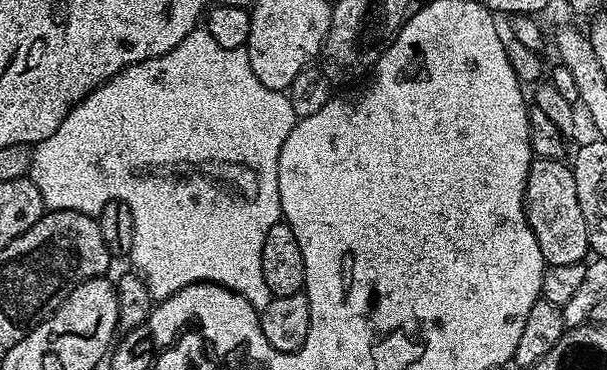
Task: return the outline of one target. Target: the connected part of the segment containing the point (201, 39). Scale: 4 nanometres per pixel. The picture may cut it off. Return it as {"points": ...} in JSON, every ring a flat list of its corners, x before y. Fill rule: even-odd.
{"points":[[204,28,191,31,171,52,163,52,163,56,148,58,142,62,128,66,114,76,108,78,99,88,92,90,84,100,78,102,69,115,43,141,32,147,33,159,28,177,33,179,35,188,39,188,39,196,43,196,46,211,62,209,61,190,89,190,89,198,96,204,122,202,131,208,131,220,135,220,135,240,131,240,131,252,128,261,133,261,132,269,140,274,155,300,170,298,177,290,187,288,196,282,213,282,217,286,226,286,234,295,245,297,244,301,260,312,271,304,274,298,271,288,267,288,267,280,263,280,263,240,267,240,267,232,276,222,282,221,281,197,279,196,279,152,283,148,283,140,291,136,291,128,298,124,295,108,291,108,291,100,284,90,272,90,267,84,259,81,259,76,251,72,251,60,248,49,219,48,215,40]]}

